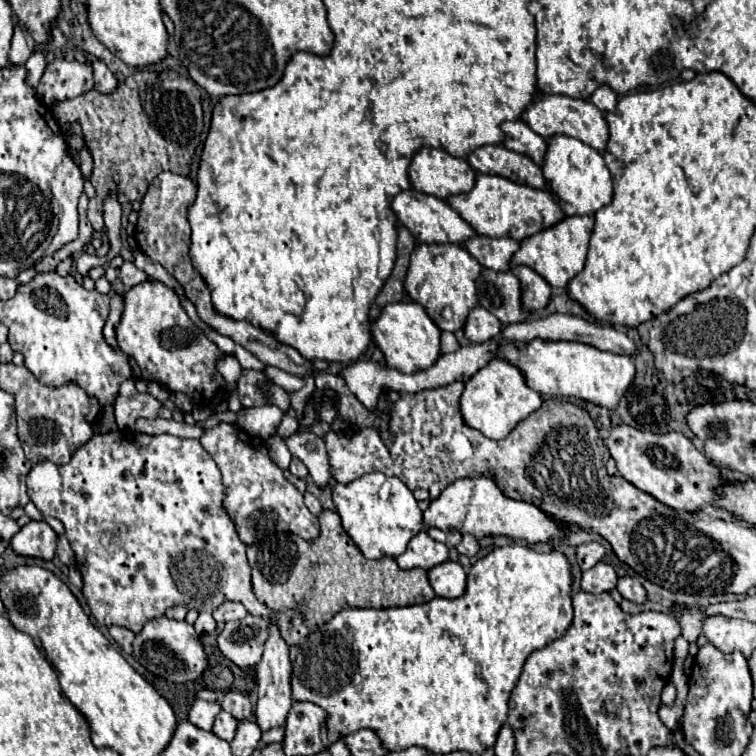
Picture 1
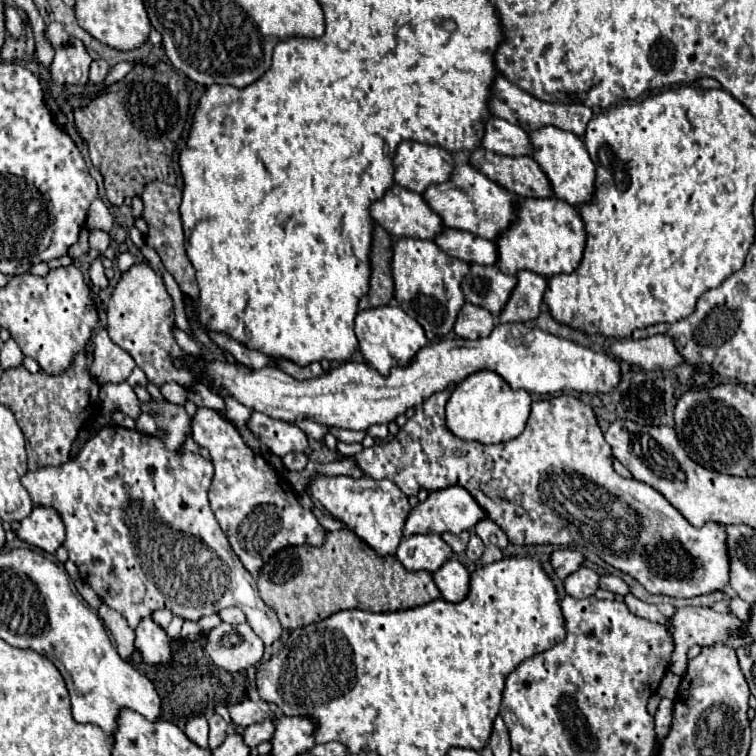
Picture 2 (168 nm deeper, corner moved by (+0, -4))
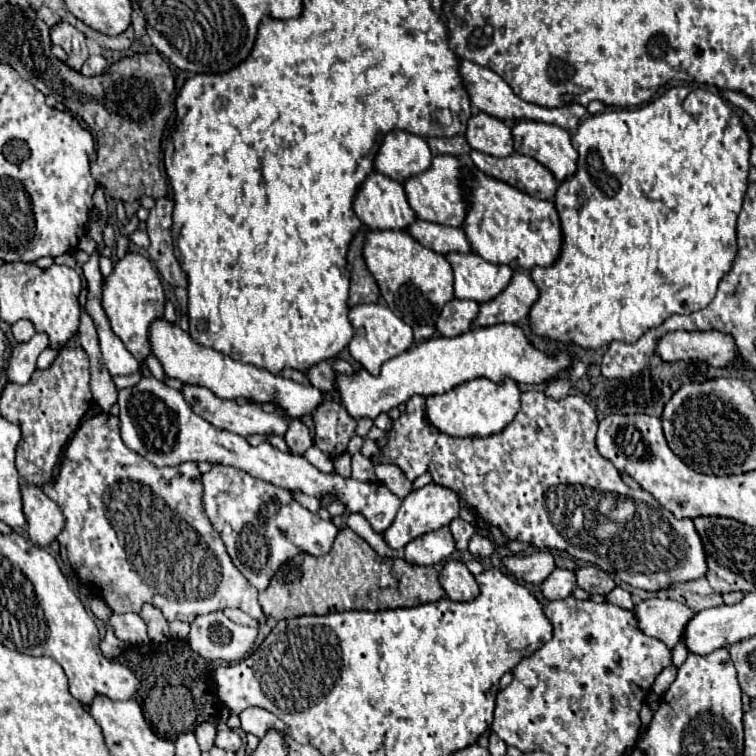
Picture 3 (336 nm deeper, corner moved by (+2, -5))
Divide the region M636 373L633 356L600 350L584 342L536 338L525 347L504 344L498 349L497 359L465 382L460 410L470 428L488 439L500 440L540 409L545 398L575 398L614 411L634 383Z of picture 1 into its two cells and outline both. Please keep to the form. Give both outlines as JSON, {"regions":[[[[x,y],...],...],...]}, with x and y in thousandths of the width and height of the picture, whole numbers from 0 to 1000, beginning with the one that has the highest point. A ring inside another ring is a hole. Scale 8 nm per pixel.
{"regions":[[[[709,447],[694,459],[667,455],[659,472],[684,483],[701,515],[721,526],[772,529],[806,542],[819,540],[827,520],[841,501],[840,475],[831,468],[794,463],[772,452],[724,451]]],[[[659,472],[615,505],[608,542],[622,566],[631,567],[646,581],[661,582],[669,579],[688,557],[714,541],[718,529],[714,520],[698,512],[693,493],[684,483]]]]}

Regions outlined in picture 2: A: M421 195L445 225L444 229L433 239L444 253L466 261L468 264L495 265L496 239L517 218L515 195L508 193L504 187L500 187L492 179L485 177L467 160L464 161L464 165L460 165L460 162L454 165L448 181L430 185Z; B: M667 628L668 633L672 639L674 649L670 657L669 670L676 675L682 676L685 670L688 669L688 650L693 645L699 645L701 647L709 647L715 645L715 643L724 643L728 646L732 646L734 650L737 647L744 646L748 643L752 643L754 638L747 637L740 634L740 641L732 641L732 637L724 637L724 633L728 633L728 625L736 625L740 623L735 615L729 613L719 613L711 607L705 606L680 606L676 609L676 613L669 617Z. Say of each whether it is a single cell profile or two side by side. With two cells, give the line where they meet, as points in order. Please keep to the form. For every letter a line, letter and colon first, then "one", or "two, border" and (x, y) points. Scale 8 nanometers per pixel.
A: two, border (445, 227), (450, 226), (467, 230), (494, 242)
B: one

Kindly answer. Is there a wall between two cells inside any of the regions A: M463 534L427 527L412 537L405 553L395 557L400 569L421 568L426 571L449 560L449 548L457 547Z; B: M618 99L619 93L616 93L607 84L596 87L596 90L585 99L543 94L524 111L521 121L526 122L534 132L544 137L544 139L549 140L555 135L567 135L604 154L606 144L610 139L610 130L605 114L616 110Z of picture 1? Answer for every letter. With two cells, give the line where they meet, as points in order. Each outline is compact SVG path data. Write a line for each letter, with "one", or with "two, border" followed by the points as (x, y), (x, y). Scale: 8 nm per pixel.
A: two, border (425, 529), (435, 540), (443, 542), (449, 547)
B: two, border (584, 99), (595, 105), (605, 113)

